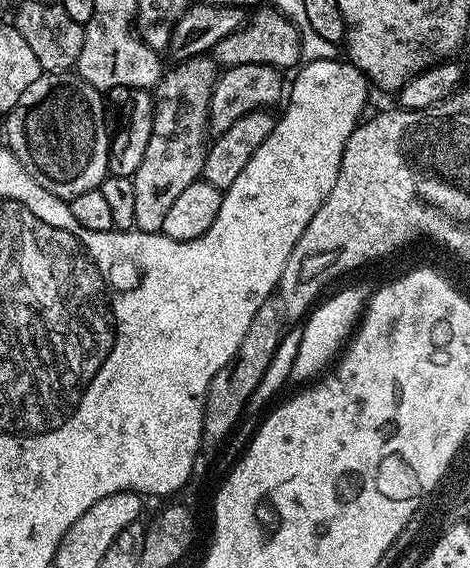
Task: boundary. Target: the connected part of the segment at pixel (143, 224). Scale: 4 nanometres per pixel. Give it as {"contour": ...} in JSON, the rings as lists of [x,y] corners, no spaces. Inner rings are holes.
{"contour":[[[189,57],[185,66],[176,66],[165,73],[158,83],[156,119],[150,136],[150,144],[146,144],[146,156],[142,156],[142,165],[131,177],[134,184],[134,220],[135,229],[142,234],[159,234],[162,231],[162,220],[166,220],[166,212],[174,204],[174,199],[185,188],[190,188],[204,173],[204,156],[206,153],[206,135],[208,134],[208,109],[212,99],[212,89],[218,77],[218,66],[211,57]]]}

